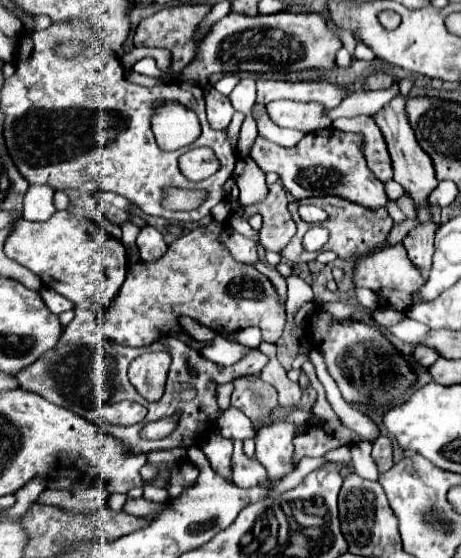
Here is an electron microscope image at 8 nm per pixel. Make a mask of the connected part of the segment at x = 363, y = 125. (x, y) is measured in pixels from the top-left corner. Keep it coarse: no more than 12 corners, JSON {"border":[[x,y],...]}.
{"border":[[371,116],[337,118],[343,132],[363,132],[363,154],[383,182],[393,180],[385,138]]}

